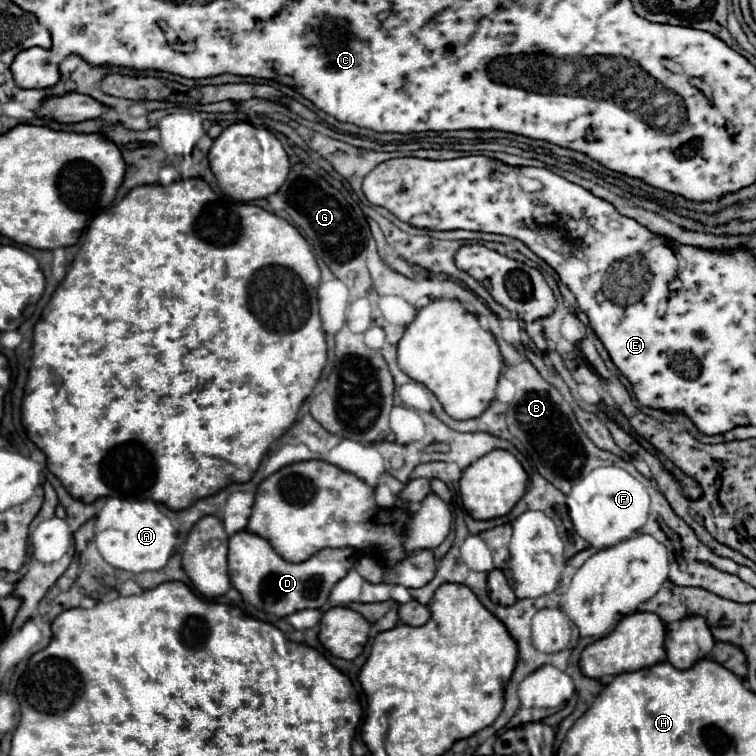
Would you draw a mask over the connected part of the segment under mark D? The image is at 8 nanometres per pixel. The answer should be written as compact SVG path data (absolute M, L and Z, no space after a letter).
M239 531L229 537L229 579L231 585L241 593L243 601L277 617L287 617L301 609L321 609L327 603L327 597L333 585L347 575L355 565L357 551L351 547L341 549L323 549L311 555L307 561L291 563L279 557L267 539Z

